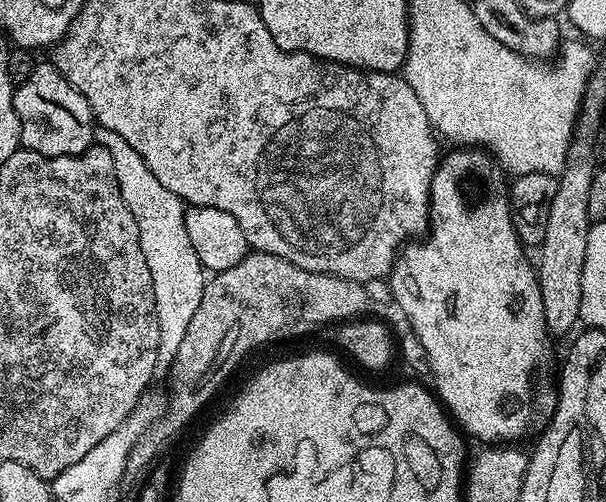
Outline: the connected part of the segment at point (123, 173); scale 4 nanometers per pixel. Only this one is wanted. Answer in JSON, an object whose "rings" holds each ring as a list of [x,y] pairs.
{"rings":[[[97,126],[94,143],[106,149],[114,160],[114,177],[118,177],[122,201],[126,201],[126,209],[130,209],[130,213],[134,213],[134,221],[138,221],[138,241],[142,245],[142,257],[146,257],[146,269],[150,269],[154,309],[158,317],[158,361],[154,361],[154,376],[167,376],[176,360],[178,345],[182,345],[182,337],[186,337],[186,325],[190,325],[198,310],[198,301],[202,301],[206,282],[204,266],[198,261],[198,253],[194,253],[194,245],[190,245],[190,236],[186,233],[186,204],[170,193],[154,173],[150,173],[150,165],[146,165],[146,161],[142,161],[138,152],[122,141],[118,133],[110,133],[110,129]]]}

